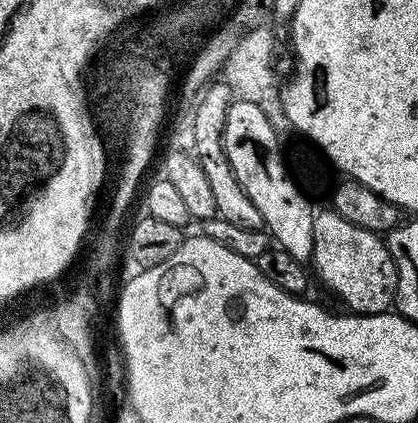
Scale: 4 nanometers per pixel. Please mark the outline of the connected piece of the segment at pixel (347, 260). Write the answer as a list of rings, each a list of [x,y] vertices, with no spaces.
[[[330,207],[321,208],[313,219],[313,251],[310,264],[313,273],[323,280],[331,293],[344,301],[346,308],[356,315],[386,313],[395,304],[397,267],[389,255],[387,242],[373,230],[359,227],[337,215]]]

